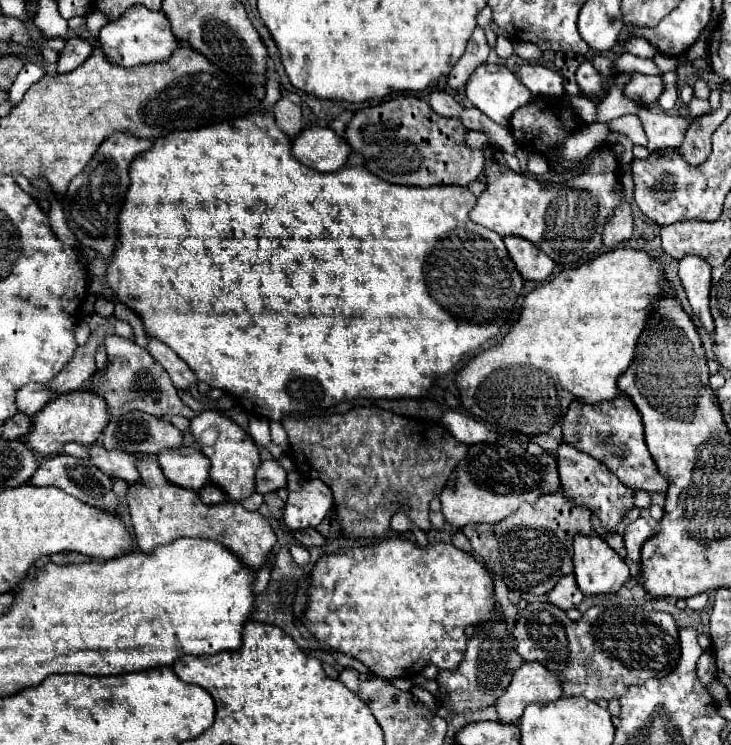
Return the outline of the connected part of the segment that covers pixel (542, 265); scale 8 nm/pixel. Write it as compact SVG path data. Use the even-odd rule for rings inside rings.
M504 237L504 243L512 261L516 263L516 269L522 273L522 277L526 277L526 281L550 279L556 263L546 253L536 249L536 245L522 237Z

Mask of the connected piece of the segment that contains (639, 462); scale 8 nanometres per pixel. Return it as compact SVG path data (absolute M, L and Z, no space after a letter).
M618 395L612 401L600 401L600 403L572 401L562 421L562 437L564 443L604 463L626 487L634 491L644 489L656 493L668 489L668 481L658 473L656 463L646 447L642 415L626 395Z

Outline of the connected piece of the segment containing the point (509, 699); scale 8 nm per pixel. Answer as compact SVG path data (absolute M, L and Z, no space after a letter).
M524 663L514 671L508 689L494 703L502 723L514 723L522 717L528 703L546 703L562 695L558 679L540 663Z

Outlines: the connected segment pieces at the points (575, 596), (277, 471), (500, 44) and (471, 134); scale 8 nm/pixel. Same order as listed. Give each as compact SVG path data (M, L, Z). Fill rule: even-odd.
M564 575L556 583L556 587L548 593L548 601L554 603L556 607L564 609L564 611L568 611L572 607L578 607L582 603L582 599L584 599L584 595L580 593L580 589L576 585L576 579L572 575Z
M274 459L262 461L256 471L256 491L264 495L280 487L286 487L286 471Z
M500 35L498 37L498 41L496 41L496 53L498 53L498 57L510 57L514 51L512 51L512 41L510 39L506 39L504 35Z
M468 131L466 145L470 145L470 147L486 147L488 145L488 135L482 133L482 131Z

